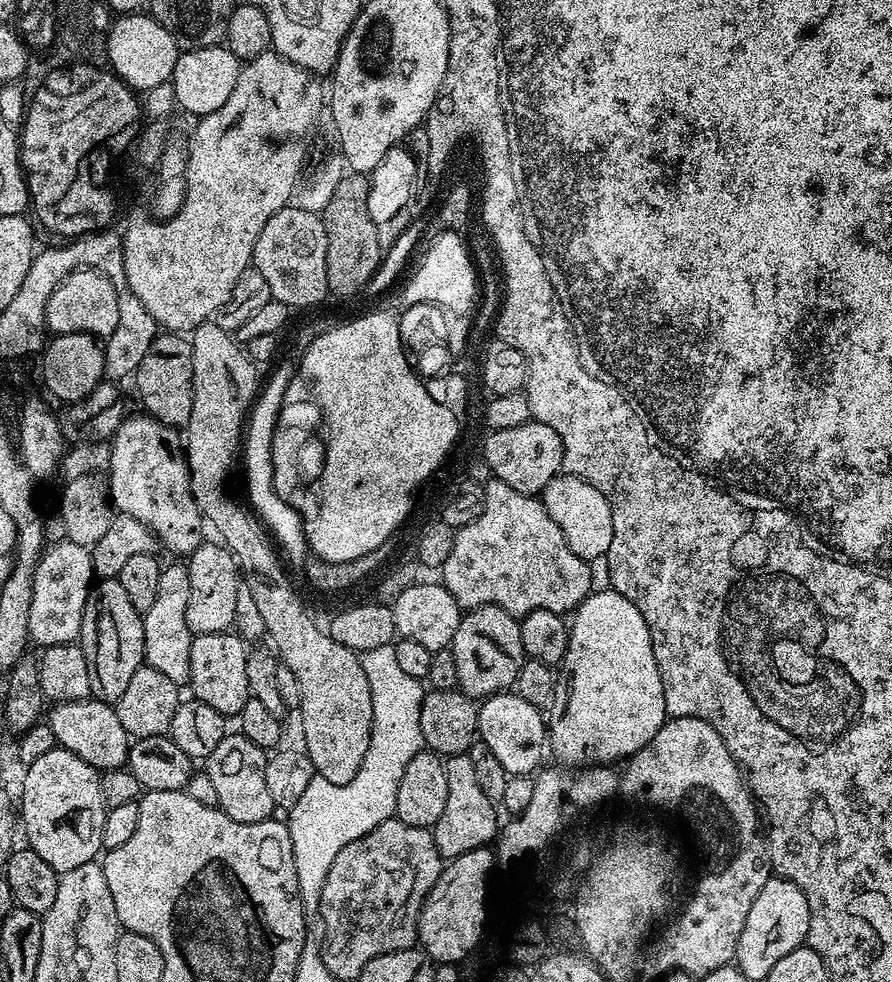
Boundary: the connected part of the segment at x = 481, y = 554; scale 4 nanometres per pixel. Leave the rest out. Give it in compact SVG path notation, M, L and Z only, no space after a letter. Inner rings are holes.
M495 478L489 481L483 485L484 512L465 528L455 529L454 550L450 550L450 558L446 558L442 569L444 588L454 594L464 610L496 604L517 618L523 618L534 610L571 613L593 591L589 561L578 558L578 554L566 546L562 530L558 530L554 518L546 514L536 496L522 494L514 490L514 486L506 486L506 482Z

